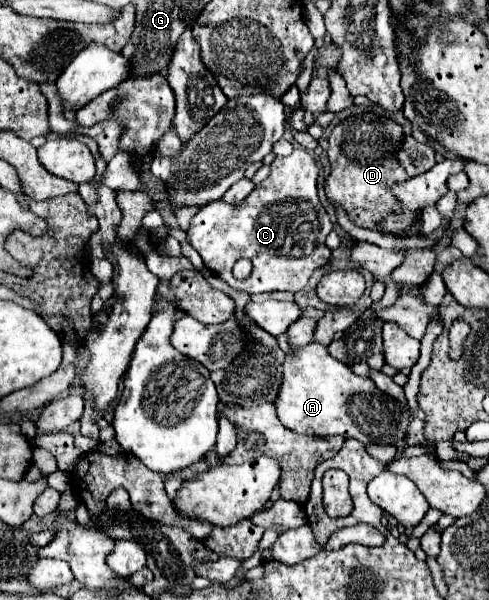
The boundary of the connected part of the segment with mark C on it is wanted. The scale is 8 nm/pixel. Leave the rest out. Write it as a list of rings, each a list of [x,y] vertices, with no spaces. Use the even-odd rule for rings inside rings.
[[[295,147],[295,151],[289,157],[275,157],[275,161],[271,163],[269,177],[261,185],[257,185],[251,191],[251,195],[241,201],[241,205],[227,205],[223,201],[213,201],[201,207],[191,221],[191,227],[187,231],[187,241],[201,255],[203,263],[235,289],[247,293],[301,291],[307,285],[311,273],[323,267],[331,259],[331,249],[325,245],[325,237],[331,231],[331,221],[317,197],[317,175],[319,167],[303,147]],[[239,259],[249,259],[253,263],[253,271],[245,281],[235,279],[231,273],[235,261]]]

